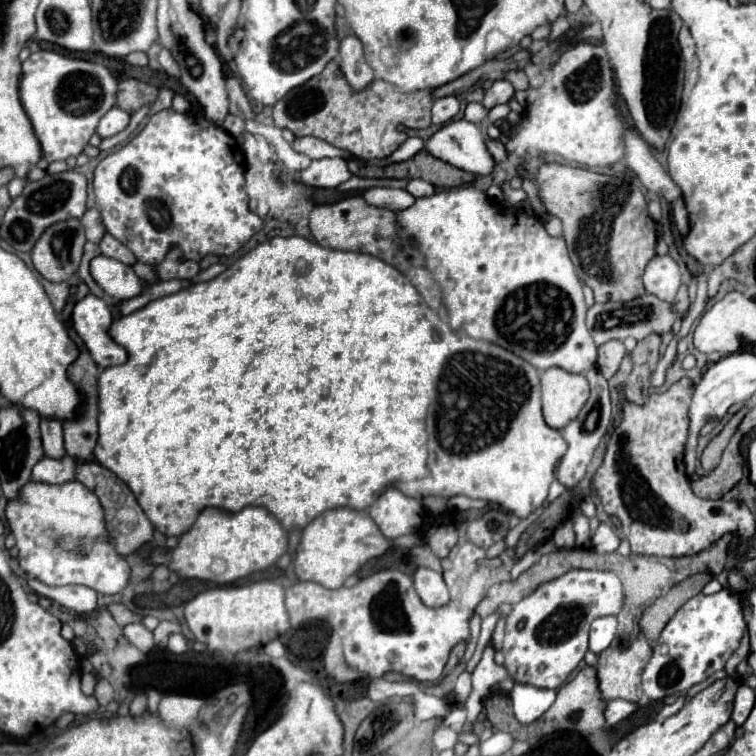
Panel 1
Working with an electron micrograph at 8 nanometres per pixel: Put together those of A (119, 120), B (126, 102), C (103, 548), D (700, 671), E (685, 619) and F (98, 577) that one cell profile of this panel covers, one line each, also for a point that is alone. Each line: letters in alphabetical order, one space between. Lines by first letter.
A
B
C F
D E

